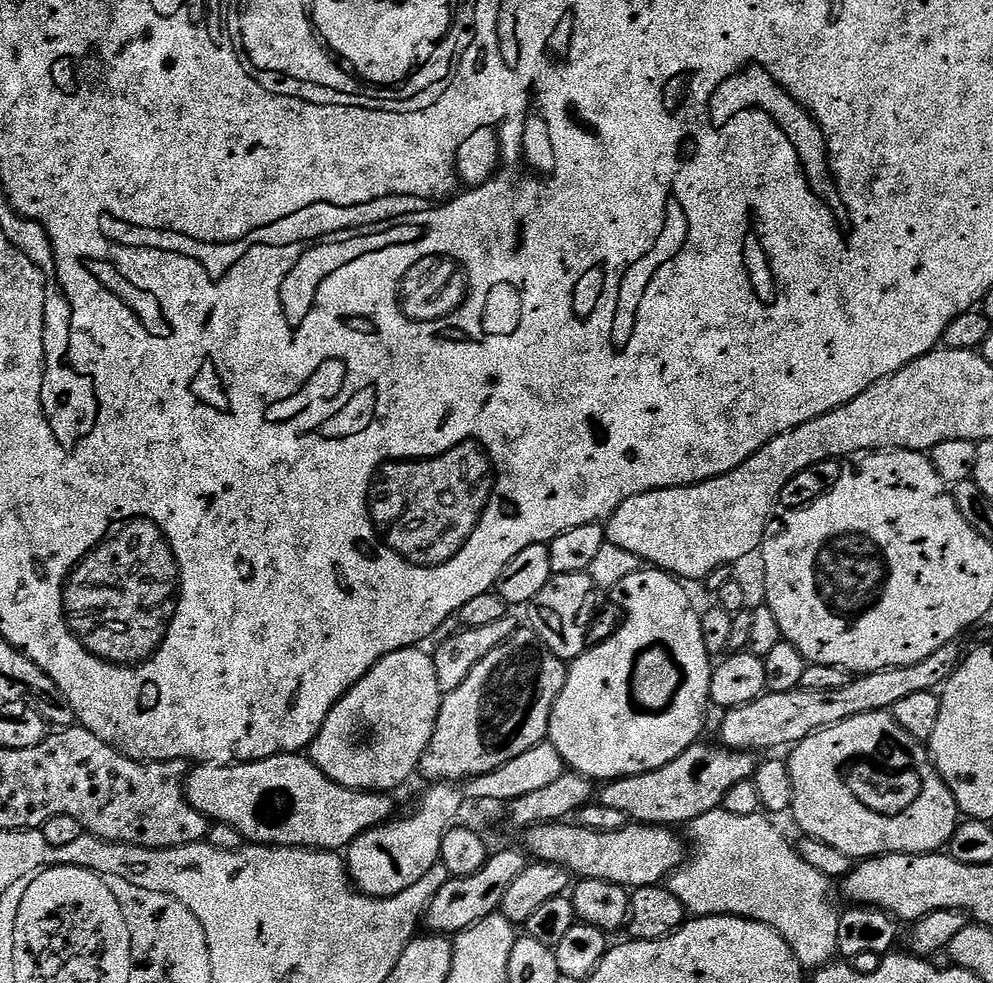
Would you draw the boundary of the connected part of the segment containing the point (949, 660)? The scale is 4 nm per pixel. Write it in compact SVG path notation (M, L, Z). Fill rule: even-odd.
M953 642L942 646L930 658L926 658L917 664L902 666L901 668L887 668L877 672L865 672L849 679L846 686L841 688L796 688L792 692L770 692L765 691L754 702L750 702L741 708L730 708L723 713L724 721L720 724L719 743L725 748L731 748L738 752L751 752L761 754L767 748L784 748L801 744L807 736L812 736L816 732L826 730L830 726L838 726L838 722L846 722L858 714L870 714L871 712L888 712L902 698L909 697L910 694L922 694L939 689L947 681L948 677L955 672L956 667L962 659L961 645Z

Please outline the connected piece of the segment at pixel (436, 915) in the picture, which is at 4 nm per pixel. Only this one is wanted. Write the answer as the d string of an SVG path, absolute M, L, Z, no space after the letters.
M517 848L493 851L482 870L478 870L472 876L450 878L441 888L435 889L436 897L427 905L426 924L432 927L429 929L436 934L455 934L466 931L487 916L496 916L502 898L506 898L506 890L510 890L514 878L518 878L518 874L522 874L522 870L530 863L529 857Z

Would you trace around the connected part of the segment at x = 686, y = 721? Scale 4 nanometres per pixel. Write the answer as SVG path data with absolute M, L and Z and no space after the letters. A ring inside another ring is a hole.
M651 566L630 574L630 578L622 578L622 582L618 582L618 586L611 589L610 596L616 599L617 606L624 611L624 625L609 640L604 640L601 644L593 643L577 660L573 660L567 665L568 681L564 683L562 694L558 694L558 698L554 702L554 710L550 714L548 723L548 740L556 747L558 754L562 754L565 765L579 776L585 776L593 782L611 782L622 780L626 776L653 772L674 762L674 758L678 758L678 754L682 754L690 745L701 739L700 731L704 728L704 715L707 714L708 708L710 709L708 695L710 694L714 664L706 650L706 642L702 642L701 613L698 608L696 612L687 590L683 587L687 588L672 573L661 572L659 568Z

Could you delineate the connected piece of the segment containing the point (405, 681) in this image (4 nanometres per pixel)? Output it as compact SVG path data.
M419 647L403 648L386 658L382 658L330 710L330 714L326 718L322 730L318 730L318 734L312 739L310 745L310 759L318 766L318 770L322 770L322 774L326 774L326 778L338 782L338 786L346 786L352 789L353 792L382 792L392 794L395 793L395 788L402 787L412 775L414 777L417 775L420 759L426 750L426 746L430 746L430 738L434 734L434 726L438 722L440 701L442 699L442 693L438 686L438 674L434 674L434 662L431 655L427 651L425 653L420 651L424 650L421 650Z

